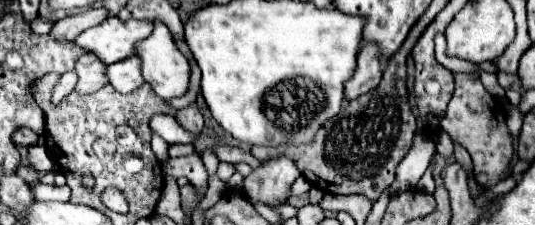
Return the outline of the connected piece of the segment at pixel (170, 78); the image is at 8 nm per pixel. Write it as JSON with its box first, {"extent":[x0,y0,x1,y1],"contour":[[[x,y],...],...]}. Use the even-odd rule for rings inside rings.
{"extent":[138,21,190,99],"contour":[[[154,21],[154,27],[156,29],[152,31],[152,35],[138,43],[138,57],[142,59],[142,75],[158,93],[158,97],[162,99],[182,97],[188,89],[188,79],[190,79],[188,59],[178,51],[168,27],[162,21]]]}

